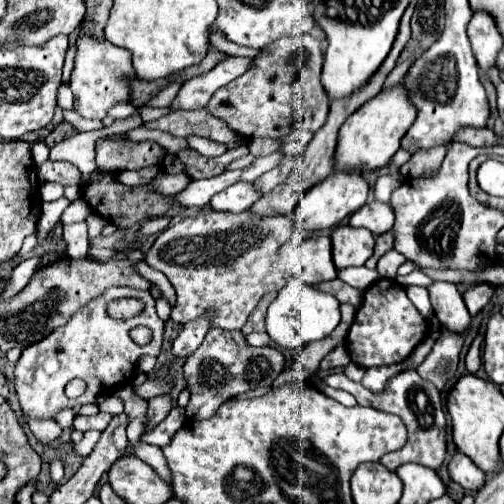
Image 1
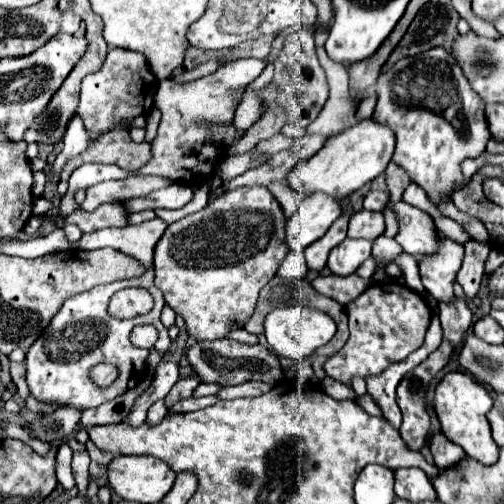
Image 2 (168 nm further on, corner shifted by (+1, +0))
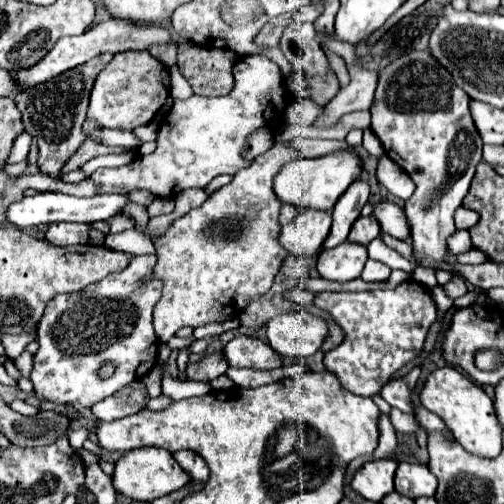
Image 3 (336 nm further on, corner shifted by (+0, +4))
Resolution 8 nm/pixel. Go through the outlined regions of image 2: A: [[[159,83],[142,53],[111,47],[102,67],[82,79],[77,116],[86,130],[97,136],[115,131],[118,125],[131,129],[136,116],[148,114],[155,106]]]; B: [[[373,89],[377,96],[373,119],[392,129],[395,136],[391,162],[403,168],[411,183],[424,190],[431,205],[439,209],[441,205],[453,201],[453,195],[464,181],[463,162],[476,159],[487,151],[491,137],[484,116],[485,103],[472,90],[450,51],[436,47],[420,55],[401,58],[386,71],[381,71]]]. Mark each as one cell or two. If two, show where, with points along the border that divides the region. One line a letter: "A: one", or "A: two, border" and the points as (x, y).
A: one
B: one

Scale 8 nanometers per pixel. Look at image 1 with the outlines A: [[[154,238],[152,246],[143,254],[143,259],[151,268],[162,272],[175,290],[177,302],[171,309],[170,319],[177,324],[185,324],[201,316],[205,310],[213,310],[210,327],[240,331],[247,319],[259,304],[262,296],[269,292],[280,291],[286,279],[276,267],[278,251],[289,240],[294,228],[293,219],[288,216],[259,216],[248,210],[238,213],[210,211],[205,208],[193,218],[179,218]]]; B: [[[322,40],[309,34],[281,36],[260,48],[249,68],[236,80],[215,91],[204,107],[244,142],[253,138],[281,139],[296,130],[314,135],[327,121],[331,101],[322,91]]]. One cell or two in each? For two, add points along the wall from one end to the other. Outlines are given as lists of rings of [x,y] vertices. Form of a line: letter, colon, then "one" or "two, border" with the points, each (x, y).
A: one
B: one

